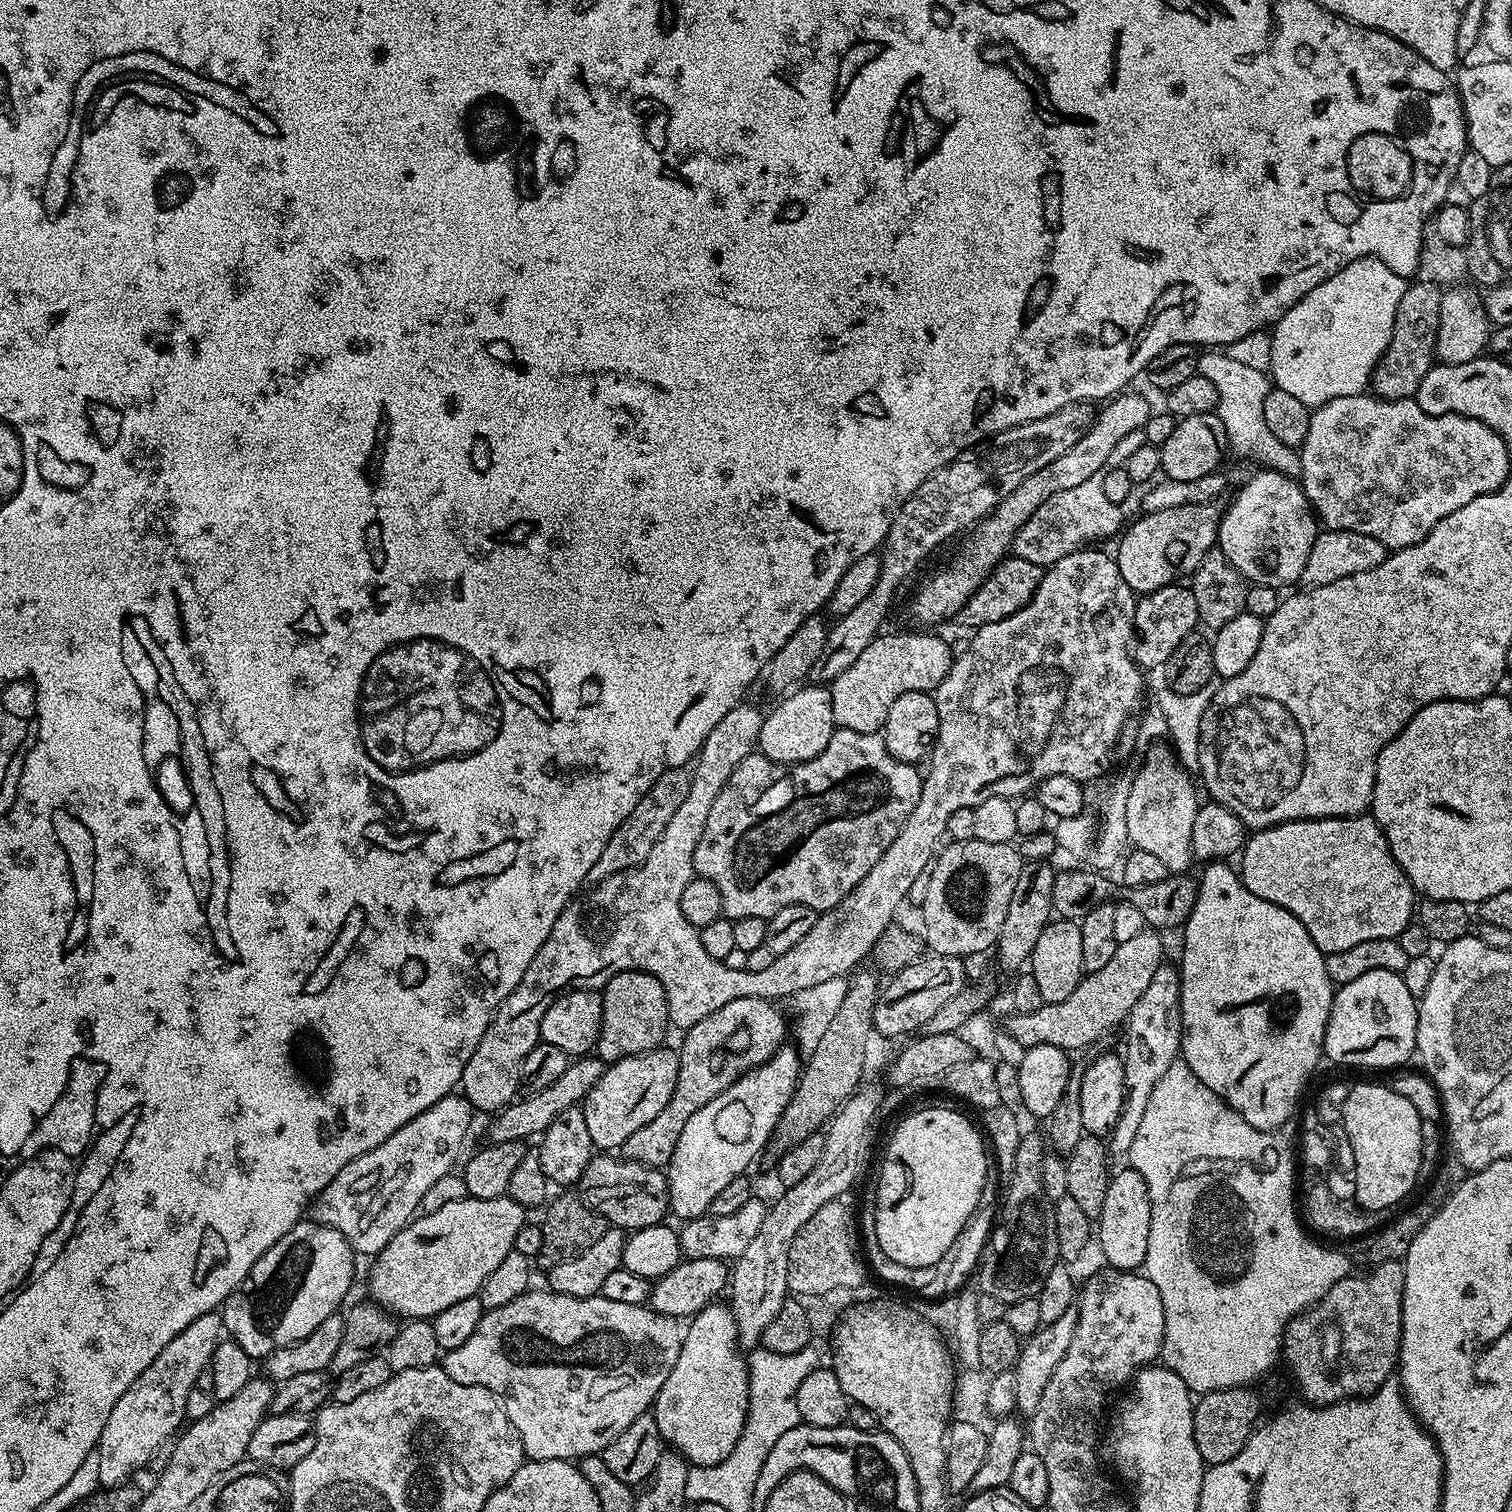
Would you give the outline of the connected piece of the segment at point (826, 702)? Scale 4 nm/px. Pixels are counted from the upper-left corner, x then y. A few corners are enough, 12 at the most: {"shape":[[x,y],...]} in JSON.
{"shape":[[800,686],[765,715],[758,748],[779,764],[826,750],[827,687]]}

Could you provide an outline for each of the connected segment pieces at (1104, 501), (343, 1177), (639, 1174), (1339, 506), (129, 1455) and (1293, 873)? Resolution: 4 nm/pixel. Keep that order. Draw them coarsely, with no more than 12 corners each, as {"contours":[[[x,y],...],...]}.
{"contours":[[[1100,476],[1050,496],[1012,539],[1051,566],[1115,537],[1121,505]],[[444,1096],[346,1162],[311,1219],[375,1257],[453,1171],[474,1109]],[[593,1155],[574,1188],[625,1230],[665,1223],[667,1175]],[[1343,396],[1299,483],[1389,550],[1490,494],[1510,453],[1469,416]],[[194,1318],[110,1410],[98,1474],[112,1488],[185,1423],[224,1335]],[[1368,814],[1261,828],[1238,875],[1325,954],[1417,893]]]}

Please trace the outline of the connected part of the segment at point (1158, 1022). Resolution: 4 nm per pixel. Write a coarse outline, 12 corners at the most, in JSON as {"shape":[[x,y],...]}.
{"shape":[[1161,963],[1124,1031],[1127,1157],[1154,1086],[1181,1055],[1180,974]]}

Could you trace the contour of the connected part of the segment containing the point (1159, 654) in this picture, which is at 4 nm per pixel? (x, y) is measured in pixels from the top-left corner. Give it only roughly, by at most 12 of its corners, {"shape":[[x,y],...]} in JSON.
{"shape":[[1191,587],[1141,595],[1132,619],[1134,659],[1159,669],[1193,635]]}

